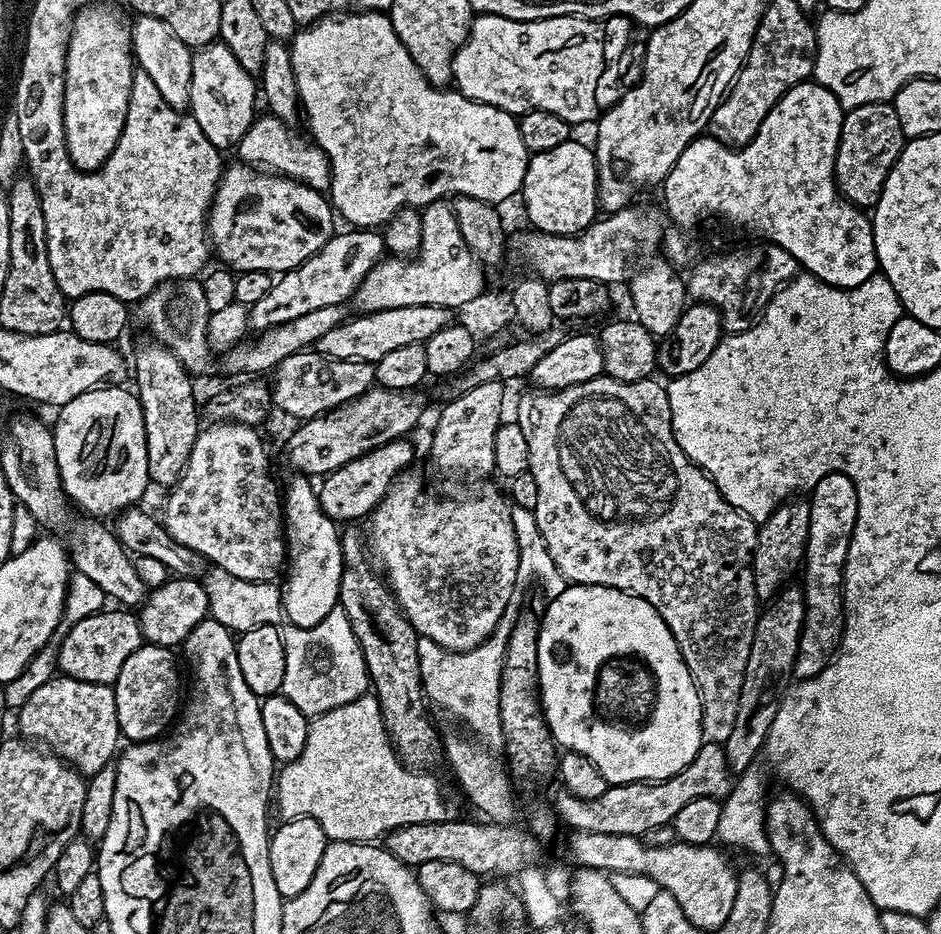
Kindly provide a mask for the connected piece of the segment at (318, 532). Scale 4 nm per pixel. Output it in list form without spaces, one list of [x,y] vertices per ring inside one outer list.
[[[292,474],[288,489],[282,492],[284,543],[286,545],[286,575],[282,583],[284,615],[287,623],[303,628],[314,626],[338,607],[344,559],[340,545],[341,529],[320,506],[313,481],[306,475]]]

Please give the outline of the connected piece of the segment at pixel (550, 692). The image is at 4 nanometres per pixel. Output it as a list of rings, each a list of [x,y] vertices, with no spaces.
[[[568,584],[562,590],[562,594],[551,597],[547,603],[548,609],[545,610],[544,616],[542,612],[539,617],[540,633],[536,645],[538,646],[540,706],[553,740],[561,749],[577,752],[590,758],[590,762],[594,762],[594,766],[600,771],[602,778],[608,780],[609,785],[655,782],[681,772],[692,761],[694,754],[698,754],[702,743],[700,738],[702,706],[698,698],[698,690],[690,678],[690,670],[678,650],[678,642],[674,642],[674,634],[670,634],[670,630],[664,619],[658,614],[658,610],[654,610],[654,606],[650,606],[650,602],[637,596],[631,596],[628,592],[597,584]]]

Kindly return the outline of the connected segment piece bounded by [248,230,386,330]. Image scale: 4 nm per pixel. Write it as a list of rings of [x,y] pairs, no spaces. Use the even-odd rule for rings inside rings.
[[[344,230],[337,231],[302,266],[283,273],[273,283],[272,289],[266,294],[266,298],[251,305],[248,313],[248,323],[253,329],[263,330],[276,328],[280,324],[288,324],[294,318],[302,318],[302,314],[310,314],[314,310],[322,310],[322,306],[334,306],[344,304],[356,293],[356,287],[364,281],[366,274],[385,259],[386,249],[384,237],[376,230]]]

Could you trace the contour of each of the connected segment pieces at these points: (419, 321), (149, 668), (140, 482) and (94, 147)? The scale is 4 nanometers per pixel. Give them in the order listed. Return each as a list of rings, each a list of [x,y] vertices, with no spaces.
[[[398,306],[390,310],[365,312],[353,315],[344,323],[334,326],[334,330],[322,334],[314,346],[315,351],[332,360],[349,360],[376,365],[385,354],[391,354],[402,346],[425,344],[438,330],[453,323],[451,311],[442,306]]]
[[[144,642],[141,643],[138,650],[134,650],[134,652],[130,654],[129,658],[126,658],[126,661],[123,662],[122,668],[118,672],[118,678],[115,679],[115,682],[112,687],[115,690],[115,709],[118,715],[118,724],[120,726],[120,732],[121,735],[127,741],[130,741],[131,743],[140,743],[142,741],[159,739],[160,736],[162,736],[167,731],[167,728],[175,721],[182,702],[182,696],[180,700],[180,672],[178,670],[174,655],[176,654],[173,649],[160,647],[157,644],[150,644]]]
[[[120,386],[92,388],[86,394],[78,394],[78,398],[59,405],[56,424],[51,425],[54,454],[58,460],[58,474],[64,494],[75,507],[77,504],[84,514],[92,518],[112,518],[125,509],[139,505],[144,491],[150,488],[147,474],[148,443],[140,397],[135,391],[128,389],[127,392],[124,388],[116,387]]]
[[[85,6],[72,17],[70,31],[68,33],[68,49],[66,50],[66,70],[64,71],[64,141],[66,142],[66,150],[68,156],[72,160],[73,166],[82,172],[94,172],[103,166],[106,158],[110,158],[110,154],[114,150],[114,146],[118,142],[118,138],[124,129],[126,122],[126,110],[130,100],[130,90],[132,89],[132,73],[134,71],[134,57],[132,55],[132,30],[130,27],[129,17],[124,17],[116,8],[91,8]]]

